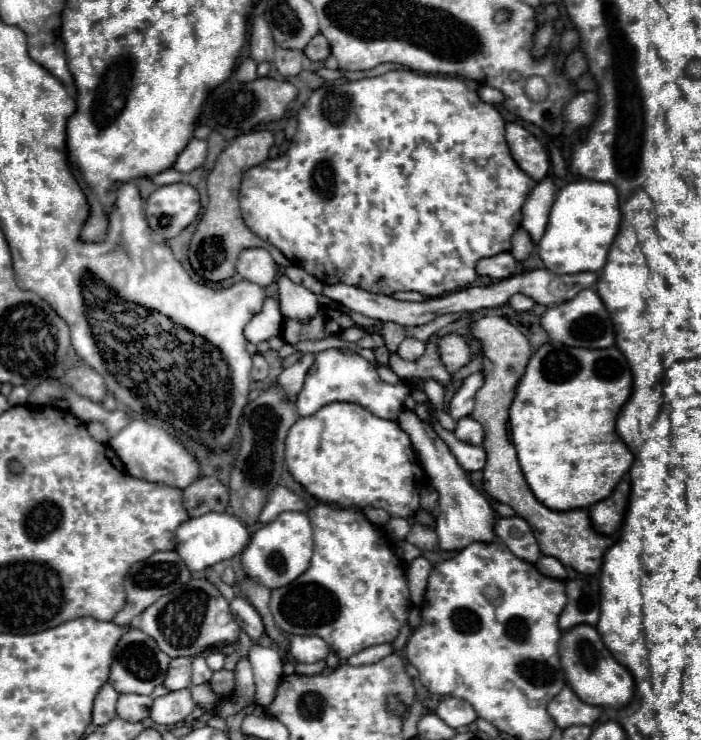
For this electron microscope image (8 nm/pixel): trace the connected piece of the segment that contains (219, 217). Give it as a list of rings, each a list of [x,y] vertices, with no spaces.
[[[256,130],[256,132],[236,136],[218,156],[220,160],[216,160],[216,164],[214,164],[210,176],[208,176],[210,202],[208,202],[208,206],[204,210],[204,216],[200,218],[198,228],[196,228],[196,232],[192,236],[192,242],[190,242],[190,264],[200,278],[204,278],[208,282],[220,282],[220,280],[230,278],[234,274],[234,264],[236,264],[236,258],[238,258],[240,250],[256,248],[256,246],[270,250],[272,258],[276,260],[278,266],[282,266],[282,268],[290,266],[290,260],[278,248],[264,242],[262,238],[258,238],[256,234],[252,234],[244,226],[244,220],[242,220],[240,208],[238,208],[238,188],[240,188],[242,174],[250,166],[256,166],[256,164],[264,162],[268,158],[268,152],[270,152],[272,144],[274,144],[274,134],[270,130]]]

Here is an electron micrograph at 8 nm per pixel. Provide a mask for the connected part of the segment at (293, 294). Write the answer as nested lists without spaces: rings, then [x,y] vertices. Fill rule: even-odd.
[[[278,276],[278,288],[280,288],[280,310],[284,318],[312,318],[318,312],[318,296],[300,286],[294,284],[288,276]]]

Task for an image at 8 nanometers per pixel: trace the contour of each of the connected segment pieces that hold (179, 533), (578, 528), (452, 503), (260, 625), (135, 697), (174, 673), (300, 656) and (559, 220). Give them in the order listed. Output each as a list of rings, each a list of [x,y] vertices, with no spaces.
[[[226,512],[204,514],[202,518],[190,518],[182,526],[178,526],[178,530],[174,532],[174,544],[176,544],[174,550],[184,560],[188,570],[200,572],[200,570],[210,568],[216,562],[236,556],[238,552],[242,552],[242,548],[246,548],[248,540],[250,540],[248,530],[236,516],[226,514]]]
[[[484,316],[470,324],[470,334],[482,344],[482,374],[484,384],[476,392],[474,398],[474,410],[472,418],[482,424],[484,428],[484,450],[488,454],[488,462],[484,468],[484,490],[490,498],[504,502],[516,510],[518,516],[522,516],[534,530],[534,535],[539,544],[542,554],[558,558],[564,566],[572,566],[574,570],[582,574],[596,574],[602,566],[602,556],[606,550],[614,544],[610,536],[602,536],[594,532],[590,526],[590,518],[586,510],[566,510],[556,512],[540,504],[532,490],[528,488],[524,474],[518,464],[518,456],[514,450],[514,444],[508,438],[508,406],[514,398],[514,388],[524,374],[526,362],[530,360],[530,342],[528,338],[512,326],[504,316]]]
[[[404,408],[398,416],[398,424],[402,426],[402,430],[406,430],[410,434],[410,440],[414,442],[414,450],[418,454],[418,460],[440,496],[438,498],[440,514],[436,516],[436,526],[434,526],[436,534],[440,538],[440,548],[442,550],[462,550],[462,546],[468,546],[470,542],[478,542],[478,540],[492,542],[496,514],[494,514],[488,498],[472,486],[472,482],[468,480],[468,474],[456,462],[448,444],[436,434],[432,424],[420,420],[414,410]]]
[[[234,598],[230,602],[230,612],[234,614],[236,622],[246,630],[246,634],[252,638],[254,644],[260,644],[264,638],[264,622],[262,616],[256,612],[254,606],[250,606],[248,602],[244,602],[242,598]]]
[[[122,694],[118,698],[118,718],[126,722],[140,722],[150,714],[152,698],[150,696],[140,696],[140,694]]]
[[[174,658],[170,662],[166,680],[164,680],[164,688],[168,690],[182,690],[188,688],[190,682],[190,672],[192,672],[192,662],[190,658]]]
[[[292,636],[290,638],[290,654],[296,662],[316,662],[328,656],[328,646],[318,636]]]
[[[578,180],[566,184],[550,210],[548,228],[538,244],[538,254],[548,270],[554,274],[598,272],[606,264],[608,250],[620,228],[618,192],[606,182]]]

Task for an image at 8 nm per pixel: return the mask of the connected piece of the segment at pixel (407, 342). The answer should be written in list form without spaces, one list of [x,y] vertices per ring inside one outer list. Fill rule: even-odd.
[[[404,338],[404,340],[400,342],[396,354],[398,354],[400,358],[404,358],[404,360],[418,360],[418,358],[424,354],[424,350],[426,350],[426,344],[424,344],[424,342],[414,340],[414,338]]]

